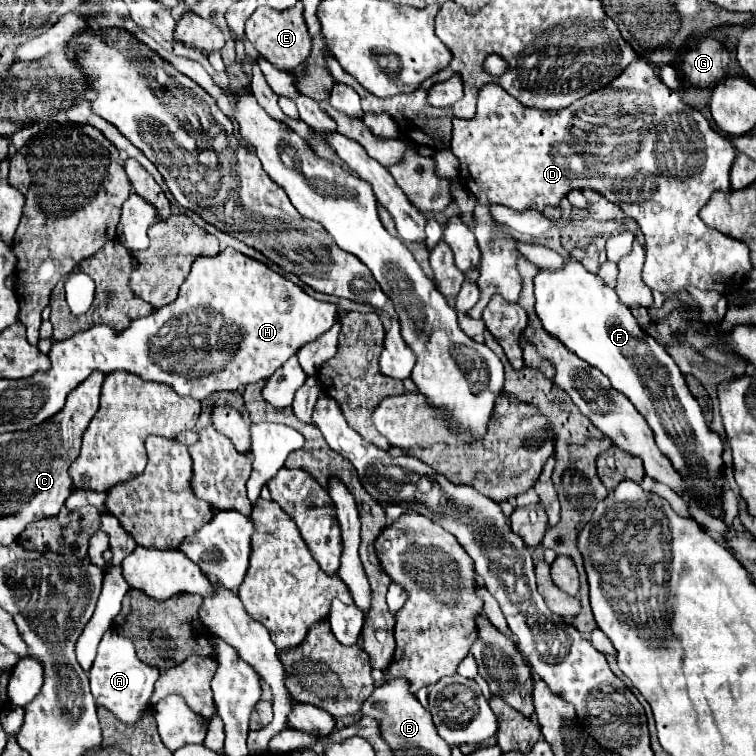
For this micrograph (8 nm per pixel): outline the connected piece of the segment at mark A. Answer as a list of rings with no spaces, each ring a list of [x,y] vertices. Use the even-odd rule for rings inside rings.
[[[115,628],[107,630],[101,644],[97,658],[93,662],[93,668],[89,670],[89,682],[91,682],[91,694],[97,704],[111,710],[121,722],[133,724],[141,720],[141,714],[149,706],[149,698],[153,694],[153,686],[159,678],[159,668],[149,666],[141,662],[135,654],[135,646],[129,638],[121,636]]]

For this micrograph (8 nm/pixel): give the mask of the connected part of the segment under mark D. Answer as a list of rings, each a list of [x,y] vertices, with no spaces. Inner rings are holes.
[[[643,58],[633,60],[625,72],[621,72],[609,86],[599,90],[599,96],[587,96],[585,100],[577,100],[565,110],[537,110],[525,108],[515,98],[509,98],[505,90],[497,84],[489,84],[481,88],[477,98],[477,114],[473,120],[453,120],[453,138],[451,138],[451,152],[459,160],[459,182],[465,190],[469,190],[475,200],[475,214],[477,214],[477,230],[475,238],[479,242],[479,250],[483,254],[477,288],[481,298],[469,316],[481,319],[482,312],[491,300],[493,294],[501,294],[509,302],[517,302],[523,290],[521,278],[517,278],[517,242],[510,235],[494,235],[496,227],[493,216],[489,214],[489,204],[503,204],[513,210],[545,210],[547,206],[557,206],[571,190],[595,190],[603,194],[609,202],[621,206],[625,216],[633,218],[643,236],[647,248],[647,260],[643,268],[643,280],[647,286],[677,296],[685,290],[685,286],[695,286],[701,290],[715,290],[719,294],[731,294],[741,290],[745,274],[753,268],[749,262],[749,248],[743,242],[717,234],[709,230],[699,218],[699,210],[709,202],[713,192],[731,192],[729,170],[733,160],[737,158],[735,146],[729,142],[727,136],[713,130],[713,146],[705,146],[697,126],[693,126],[693,118],[699,116],[695,108],[689,108],[681,94],[669,90],[655,66],[647,66],[649,62]],[[603,130],[603,136],[641,136],[641,152],[627,154],[621,150],[611,148],[597,136]],[[711,148],[711,156],[705,158],[705,152]]]

